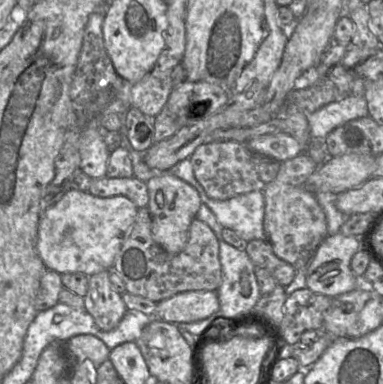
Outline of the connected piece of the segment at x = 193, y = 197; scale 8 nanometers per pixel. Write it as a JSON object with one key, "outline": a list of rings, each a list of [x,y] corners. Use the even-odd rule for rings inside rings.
{"outline":[[[162,172],[147,182],[148,209],[152,217],[152,235],[155,242],[167,253],[175,255],[184,250],[189,238],[189,229],[196,218],[202,201],[198,191],[171,172]]]}

